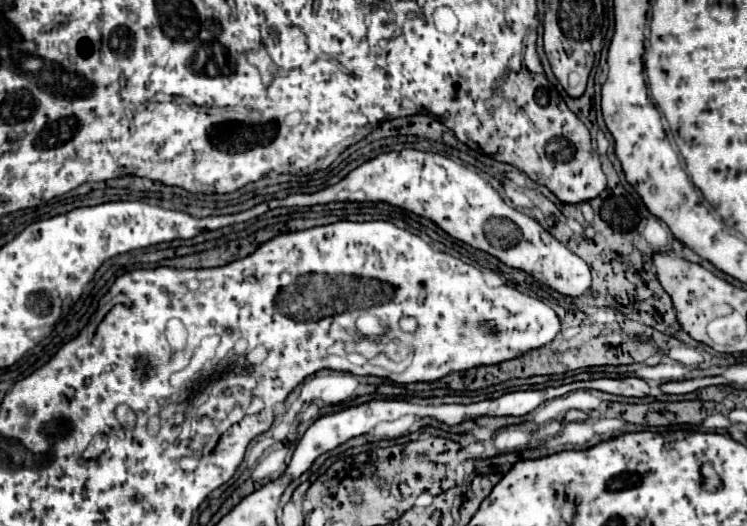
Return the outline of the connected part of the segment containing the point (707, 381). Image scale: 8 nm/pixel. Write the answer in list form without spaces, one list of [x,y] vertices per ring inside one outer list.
[[[711,376],[711,378],[691,378],[691,380],[679,380],[679,382],[665,382],[665,384],[661,384],[661,392],[687,394],[687,392],[695,392],[695,390],[711,386],[711,384],[727,384],[727,380],[723,376]]]

